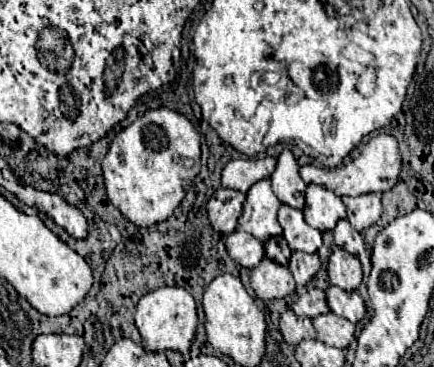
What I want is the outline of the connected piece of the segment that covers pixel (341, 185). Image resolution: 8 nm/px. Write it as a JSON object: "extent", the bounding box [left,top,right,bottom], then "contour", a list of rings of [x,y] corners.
{"extent":[300,135,400,197],"contour":[[[374,135],[366,147],[362,149],[362,153],[336,167],[336,169],[326,169],[326,167],[314,167],[314,165],[304,165],[300,167],[300,175],[304,179],[304,183],[314,183],[314,185],[322,185],[330,191],[334,191],[338,197],[350,195],[350,197],[358,197],[364,193],[384,193],[390,191],[396,181],[398,181],[398,173],[400,173],[400,151],[398,151],[398,141],[392,135]]]}

